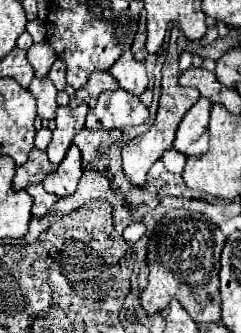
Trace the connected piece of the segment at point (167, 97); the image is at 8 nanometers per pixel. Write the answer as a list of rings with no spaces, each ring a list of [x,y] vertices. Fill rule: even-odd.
[[[173,27],[171,29],[171,39],[169,39],[169,49],[167,49],[167,57],[163,63],[163,81],[161,81],[161,97],[159,97],[159,111],[155,117],[155,123],[149,127],[147,133],[137,135],[135,139],[129,139],[127,143],[123,143],[121,147],[121,157],[123,157],[123,171],[129,177],[131,183],[135,185],[145,185],[145,175],[149,171],[149,167],[163,155],[165,149],[173,147],[173,139],[175,139],[175,131],[183,119],[183,115],[197,103],[199,99],[199,91],[191,89],[191,87],[181,87],[179,85],[179,49],[177,49],[177,37],[179,37],[179,29]]]

